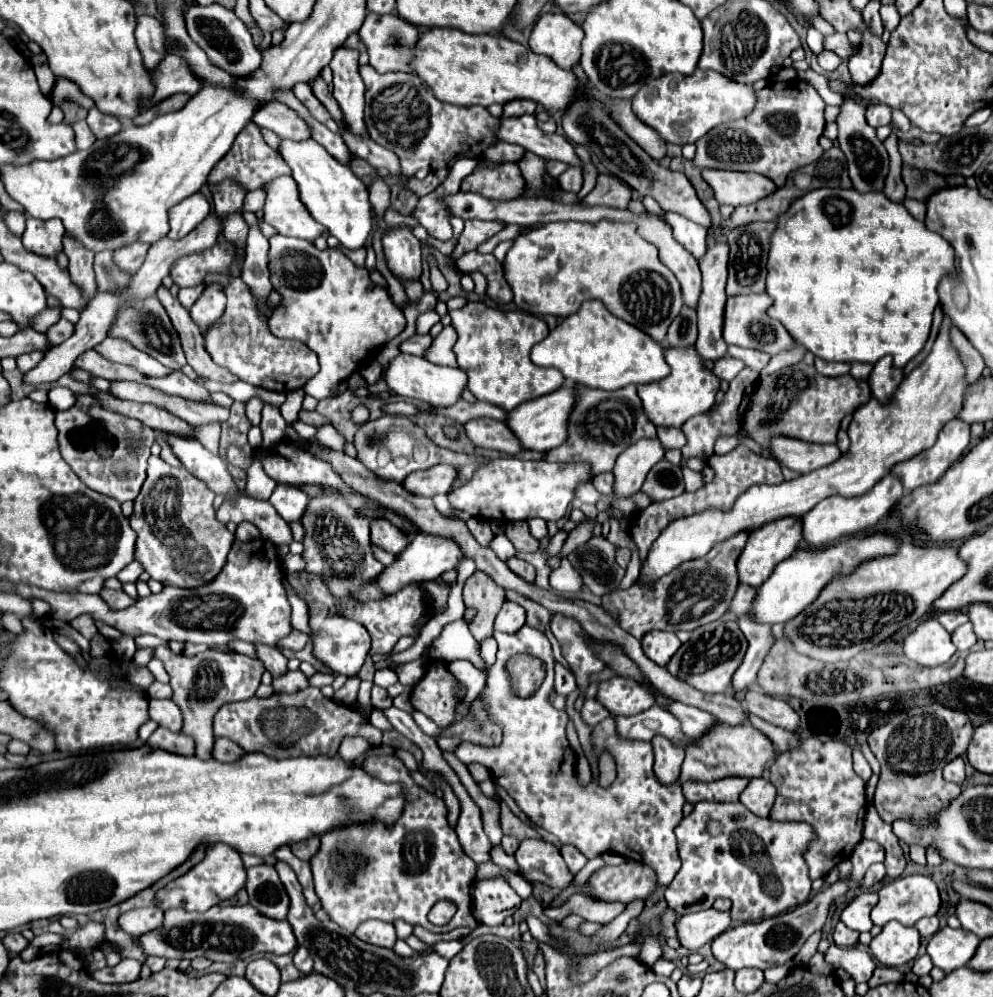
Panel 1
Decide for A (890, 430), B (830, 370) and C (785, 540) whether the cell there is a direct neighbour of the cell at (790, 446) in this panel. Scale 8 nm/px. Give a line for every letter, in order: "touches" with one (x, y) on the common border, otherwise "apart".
A: touches (822, 466)
B: apart
C: apart

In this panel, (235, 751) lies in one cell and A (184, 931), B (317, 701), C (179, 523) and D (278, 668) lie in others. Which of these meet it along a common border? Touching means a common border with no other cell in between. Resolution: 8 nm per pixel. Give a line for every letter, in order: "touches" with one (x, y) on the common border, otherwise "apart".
A: apart
B: touches (233, 741)
C: apart
D: apart

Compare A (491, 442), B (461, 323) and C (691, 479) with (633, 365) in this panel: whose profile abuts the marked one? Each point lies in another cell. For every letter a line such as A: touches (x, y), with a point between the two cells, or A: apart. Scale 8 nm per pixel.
A: apart
B: touches (545, 366)
C: apart

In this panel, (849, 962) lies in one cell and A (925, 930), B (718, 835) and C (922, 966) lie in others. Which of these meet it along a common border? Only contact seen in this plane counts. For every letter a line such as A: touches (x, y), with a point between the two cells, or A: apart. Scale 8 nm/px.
A: apart
B: apart
C: apart

